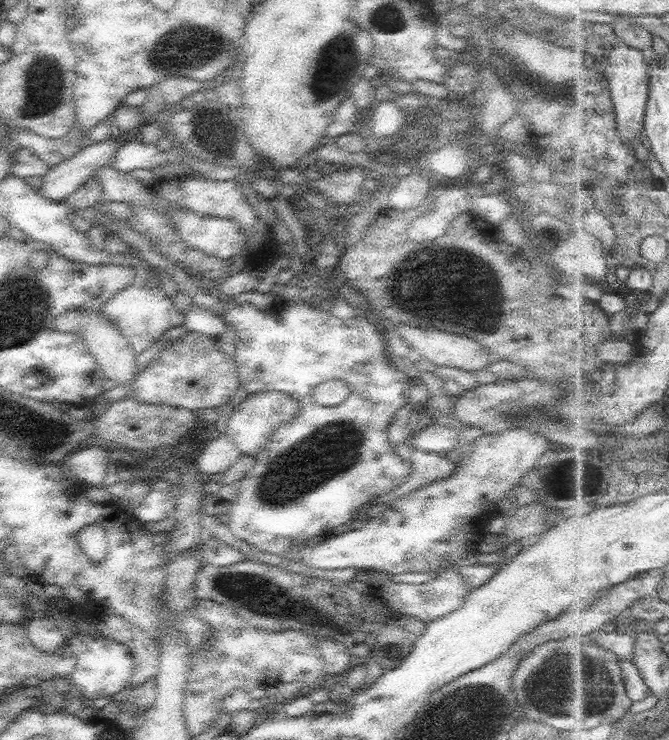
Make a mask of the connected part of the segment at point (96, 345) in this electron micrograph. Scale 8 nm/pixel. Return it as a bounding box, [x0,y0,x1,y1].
[56,310,138,386]

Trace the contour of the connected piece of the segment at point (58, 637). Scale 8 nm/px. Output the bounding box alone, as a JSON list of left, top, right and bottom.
[25,618,66,652]

